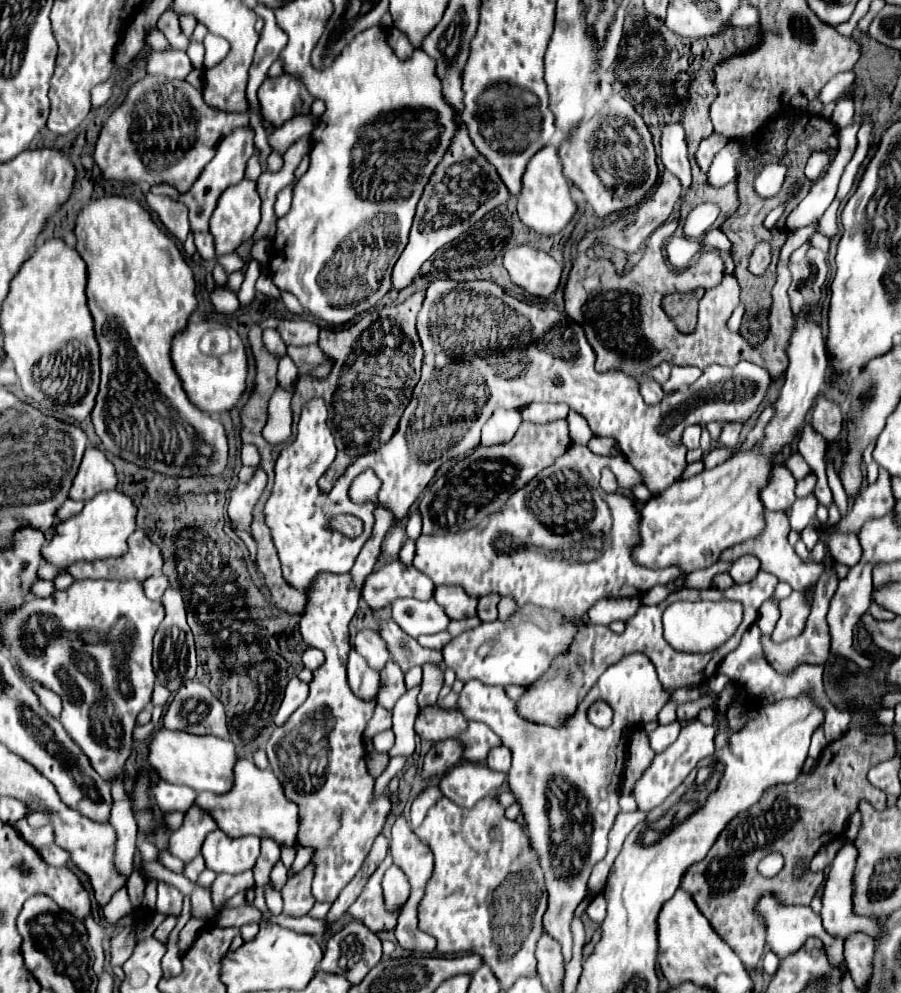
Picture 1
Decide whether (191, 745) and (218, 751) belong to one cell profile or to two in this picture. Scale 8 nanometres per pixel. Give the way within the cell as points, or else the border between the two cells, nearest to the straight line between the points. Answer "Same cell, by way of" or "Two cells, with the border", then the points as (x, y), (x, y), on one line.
Same cell, by way of (205, 752)

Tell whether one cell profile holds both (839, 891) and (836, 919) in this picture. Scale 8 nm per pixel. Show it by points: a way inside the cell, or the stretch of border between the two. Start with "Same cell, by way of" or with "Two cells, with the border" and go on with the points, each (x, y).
Same cell, by way of (839, 905)

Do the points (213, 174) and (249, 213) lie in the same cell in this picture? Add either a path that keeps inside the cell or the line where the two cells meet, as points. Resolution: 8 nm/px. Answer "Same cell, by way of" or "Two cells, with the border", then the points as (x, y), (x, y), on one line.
Two cells, with the border (207, 230), (212, 213), (215, 211), (218, 199), (221, 197), (221, 194), (229, 186), (238, 184), (239, 182), (242, 182), (244, 179)

